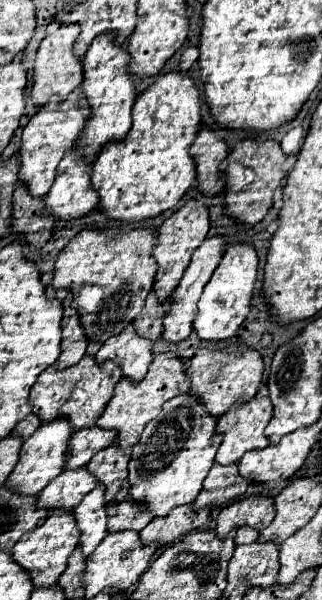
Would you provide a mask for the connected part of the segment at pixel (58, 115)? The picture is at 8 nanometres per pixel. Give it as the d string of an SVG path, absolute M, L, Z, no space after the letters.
M77 87L65 103L51 101L51 105L45 105L37 111L35 117L31 117L29 125L25 125L21 135L21 149L19 149L19 181L29 189L33 197L45 197L47 189L51 189L55 181L55 171L59 165L59 157L67 153L67 149L73 147L75 139L79 137L79 131L87 123L89 115L89 103Z

